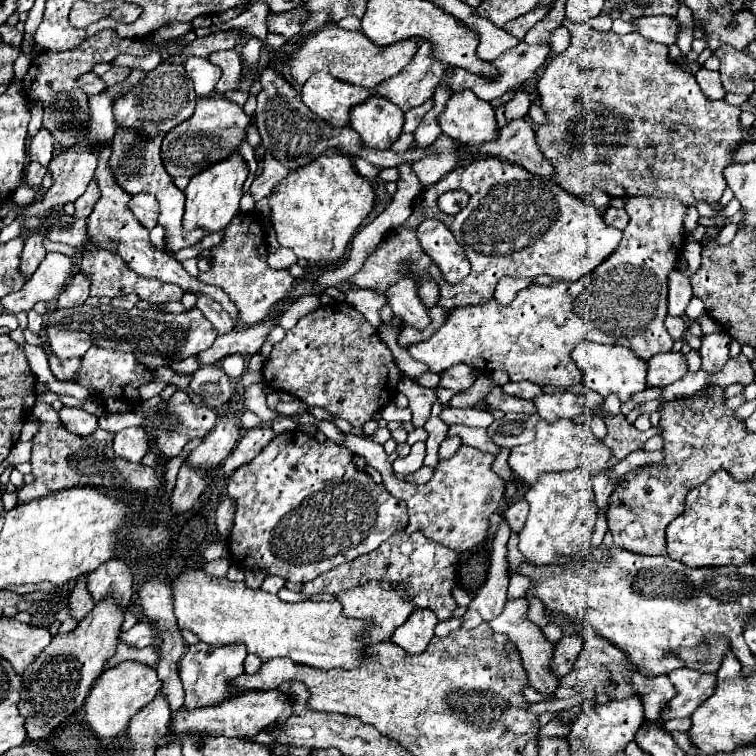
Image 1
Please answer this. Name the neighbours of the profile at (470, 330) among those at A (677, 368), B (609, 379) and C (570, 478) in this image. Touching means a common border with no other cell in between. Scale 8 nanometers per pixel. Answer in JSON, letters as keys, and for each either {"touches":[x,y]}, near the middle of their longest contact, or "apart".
{"A":{"touches":[656,353]},"B":{"touches":[601,343]},"C":"apart"}

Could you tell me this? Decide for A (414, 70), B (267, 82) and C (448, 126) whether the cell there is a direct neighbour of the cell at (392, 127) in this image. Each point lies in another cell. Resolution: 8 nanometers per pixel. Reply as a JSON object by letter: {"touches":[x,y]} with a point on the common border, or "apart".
{"A":{"touches":[389,100]},"B":{"touches":[361,141]},"C":"apart"}

